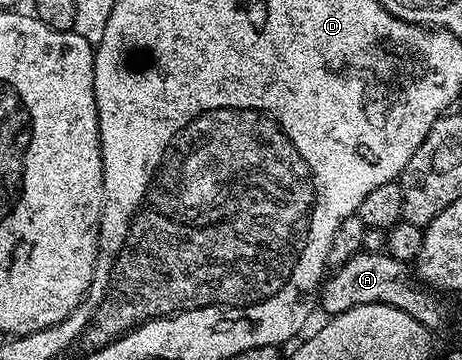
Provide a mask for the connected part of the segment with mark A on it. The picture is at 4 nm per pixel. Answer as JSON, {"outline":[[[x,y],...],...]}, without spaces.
{"outline":[[[362,252],[351,256],[351,260],[336,267],[322,281],[319,306],[320,309],[325,309],[326,315],[329,316],[367,304],[394,306],[419,320],[419,324],[423,324],[430,332],[437,332],[445,326],[445,306],[436,296],[438,297],[428,285],[418,281],[414,271],[406,263],[395,260],[387,252]]]}

